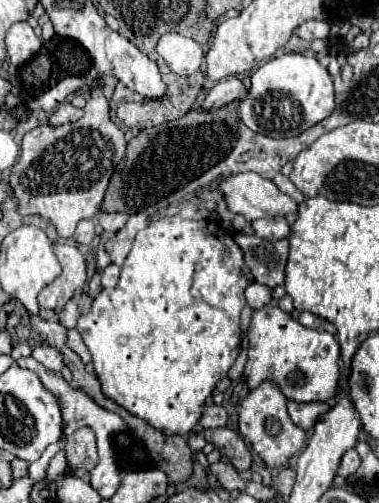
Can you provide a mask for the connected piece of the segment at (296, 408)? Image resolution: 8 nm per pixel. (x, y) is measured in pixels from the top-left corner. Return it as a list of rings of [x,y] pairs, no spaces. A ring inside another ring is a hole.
[[[289,400],[289,402],[287,402],[287,408],[289,408],[289,416],[291,416],[291,420],[293,420],[299,428],[303,428],[303,430],[311,430],[311,428],[315,426],[317,418],[319,418],[323,412],[327,412],[329,404],[325,404],[325,402],[299,404],[299,402]]]

